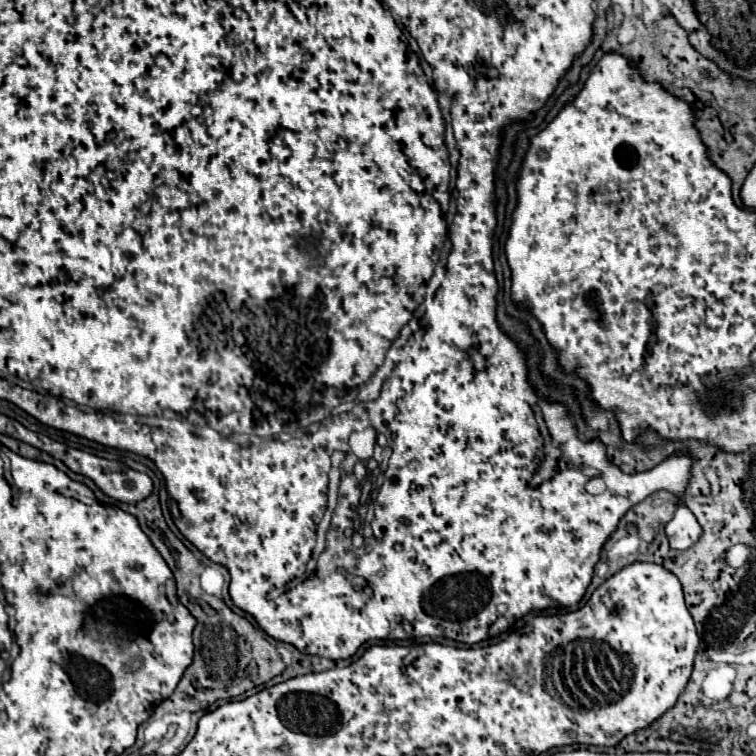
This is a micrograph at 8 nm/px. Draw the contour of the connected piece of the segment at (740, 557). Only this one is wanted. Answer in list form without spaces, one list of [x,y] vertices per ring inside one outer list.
[[[733,545],[729,551],[727,551],[727,563],[731,567],[741,567],[749,557],[749,547],[747,545]]]

